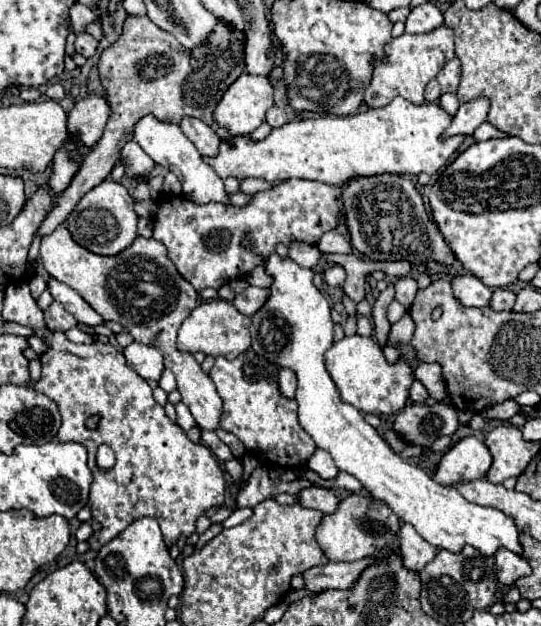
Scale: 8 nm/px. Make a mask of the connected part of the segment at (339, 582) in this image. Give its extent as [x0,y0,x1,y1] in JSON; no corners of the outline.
[303,557,375,593]

